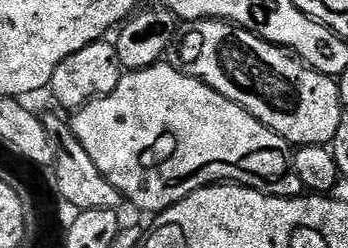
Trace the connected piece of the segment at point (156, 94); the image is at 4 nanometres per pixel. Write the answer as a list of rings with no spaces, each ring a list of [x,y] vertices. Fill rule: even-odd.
[[[163,62],[153,64],[151,68],[145,68],[139,72],[126,72],[120,86],[116,86],[116,90],[112,90],[112,94],[101,96],[99,100],[85,104],[83,108],[77,109],[73,116],[72,127],[74,133],[80,142],[80,146],[84,146],[84,150],[88,150],[88,158],[92,158],[92,162],[96,162],[100,174],[104,174],[104,178],[108,178],[108,182],[112,182],[112,186],[116,186],[116,190],[122,195],[123,201],[130,203],[131,200],[142,212],[150,212],[149,214],[163,212],[165,208],[170,208],[176,202],[188,198],[188,194],[192,194],[196,190],[209,188],[212,184],[227,182],[244,184],[248,188],[255,188],[258,192],[266,192],[270,196],[303,195],[304,189],[294,169],[294,152],[290,143],[282,136],[276,135],[266,124],[261,124],[247,108],[241,108],[236,102],[224,98],[224,94],[212,90],[204,81],[192,78],[173,63]]]

